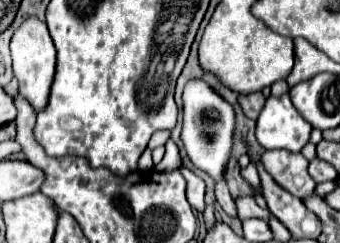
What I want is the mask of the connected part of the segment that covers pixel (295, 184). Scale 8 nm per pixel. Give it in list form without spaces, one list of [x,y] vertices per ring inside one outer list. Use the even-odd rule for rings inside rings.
[[[285,149],[265,151],[261,161],[265,171],[269,171],[269,175],[275,179],[275,183],[291,195],[299,199],[315,195],[317,183],[309,175],[309,161],[301,153],[291,153]]]

